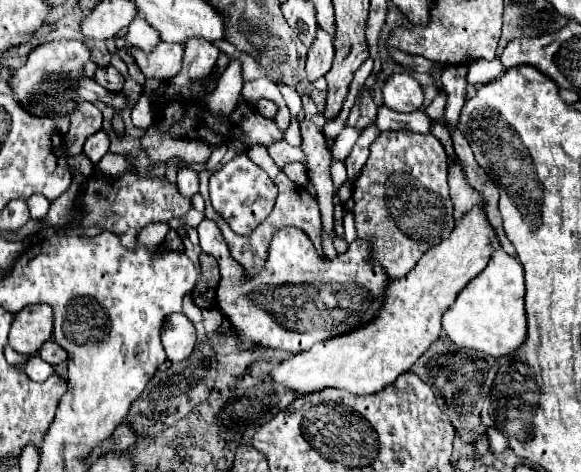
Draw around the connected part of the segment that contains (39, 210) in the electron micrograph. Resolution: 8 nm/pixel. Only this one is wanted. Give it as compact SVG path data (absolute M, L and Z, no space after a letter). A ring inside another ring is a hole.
M30 196L28 198L28 206L30 206L30 214L32 218L44 218L50 210L50 200L46 200L46 196Z

